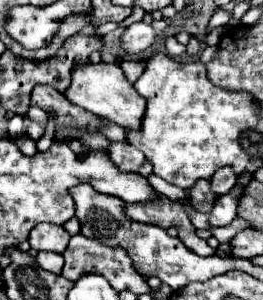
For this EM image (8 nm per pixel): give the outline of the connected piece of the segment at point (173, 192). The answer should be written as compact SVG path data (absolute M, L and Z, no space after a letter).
M157 175L153 177L155 177L155 179L149 179L149 177L147 179L150 182L151 186L160 194L175 202L182 202L186 198L185 190L166 182L164 179L160 178Z

